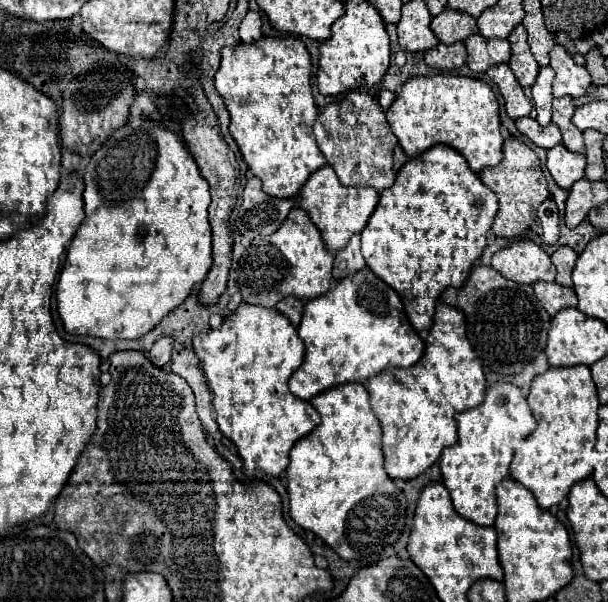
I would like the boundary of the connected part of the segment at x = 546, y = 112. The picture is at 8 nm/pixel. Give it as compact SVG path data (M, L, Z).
M543 66L539 70L539 76L533 84L533 104L535 104L535 110L537 110L537 122L541 126L547 126L551 122L551 84L553 84L553 78L555 78L555 72L551 66Z

